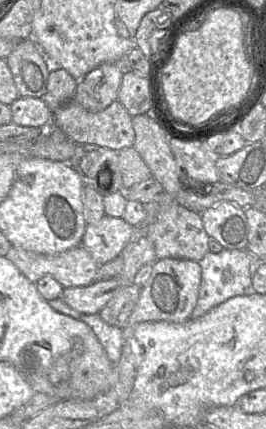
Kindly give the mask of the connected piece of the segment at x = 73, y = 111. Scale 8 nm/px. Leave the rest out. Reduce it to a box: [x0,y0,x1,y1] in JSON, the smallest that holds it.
[49,99,135,150]

